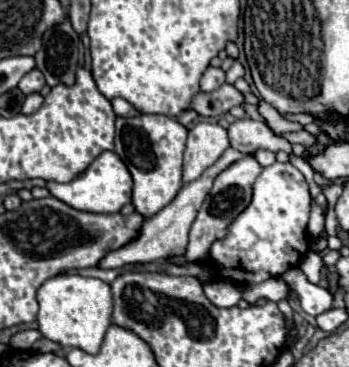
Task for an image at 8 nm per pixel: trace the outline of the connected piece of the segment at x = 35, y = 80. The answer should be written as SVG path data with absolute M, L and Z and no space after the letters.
M32 69L30 73L26 73L26 75L20 79L20 83L18 83L18 87L20 87L20 91L22 91L24 95L36 93L36 91L40 91L44 85L46 85L44 75L42 75L38 69Z

